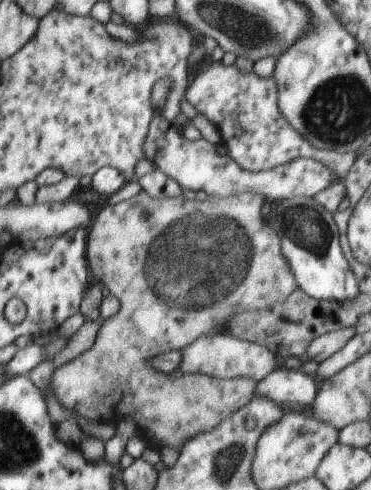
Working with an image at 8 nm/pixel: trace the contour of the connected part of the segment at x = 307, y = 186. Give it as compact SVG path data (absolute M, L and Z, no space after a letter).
M161 79L156 83L152 91L153 108L157 108L157 115L153 116L148 130L148 138L144 152L145 158L152 160L159 170L167 176L173 177L182 189L198 192L204 191L212 196L235 196L245 192L258 192L271 202L275 200L292 199L295 197L313 198L315 194L322 192L330 185L339 183L333 170L310 158L298 158L293 162L282 164L277 168L265 172L249 172L243 170L229 155L223 156L217 152L217 147L201 137L199 140L187 140L168 120L161 114L167 94L171 90L171 80Z

